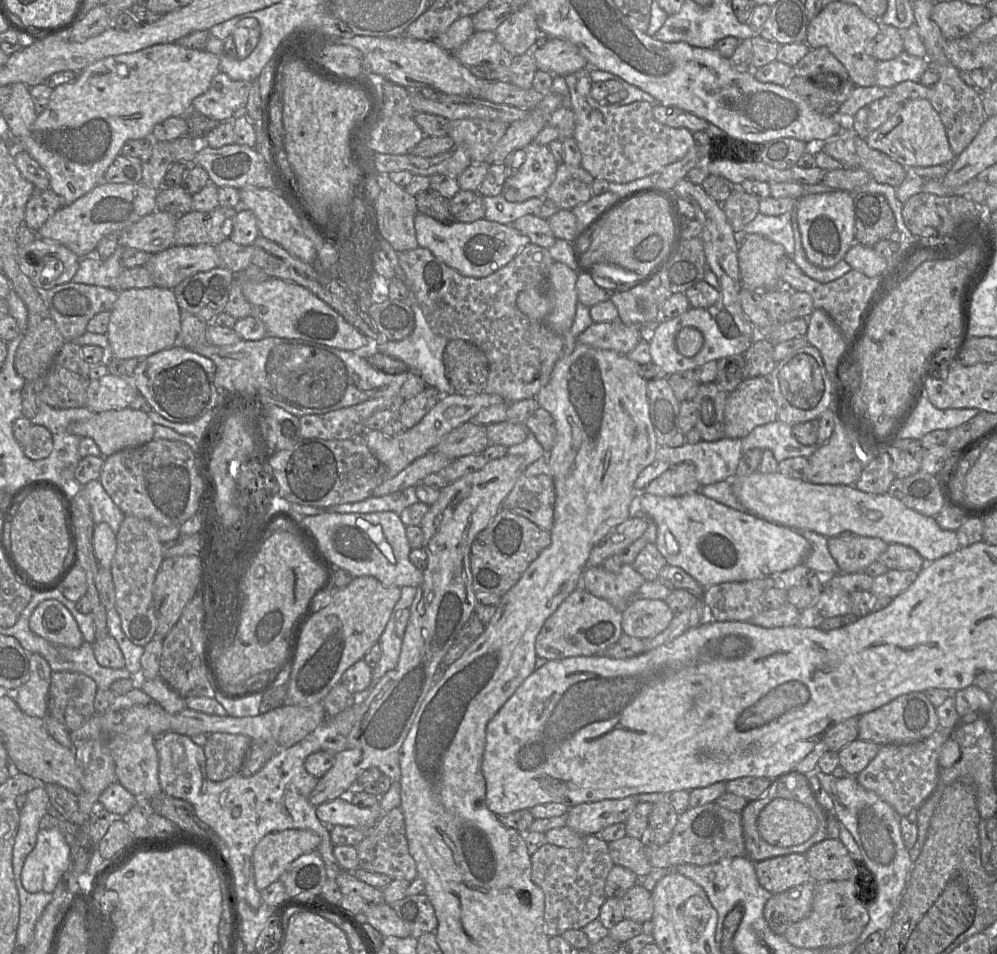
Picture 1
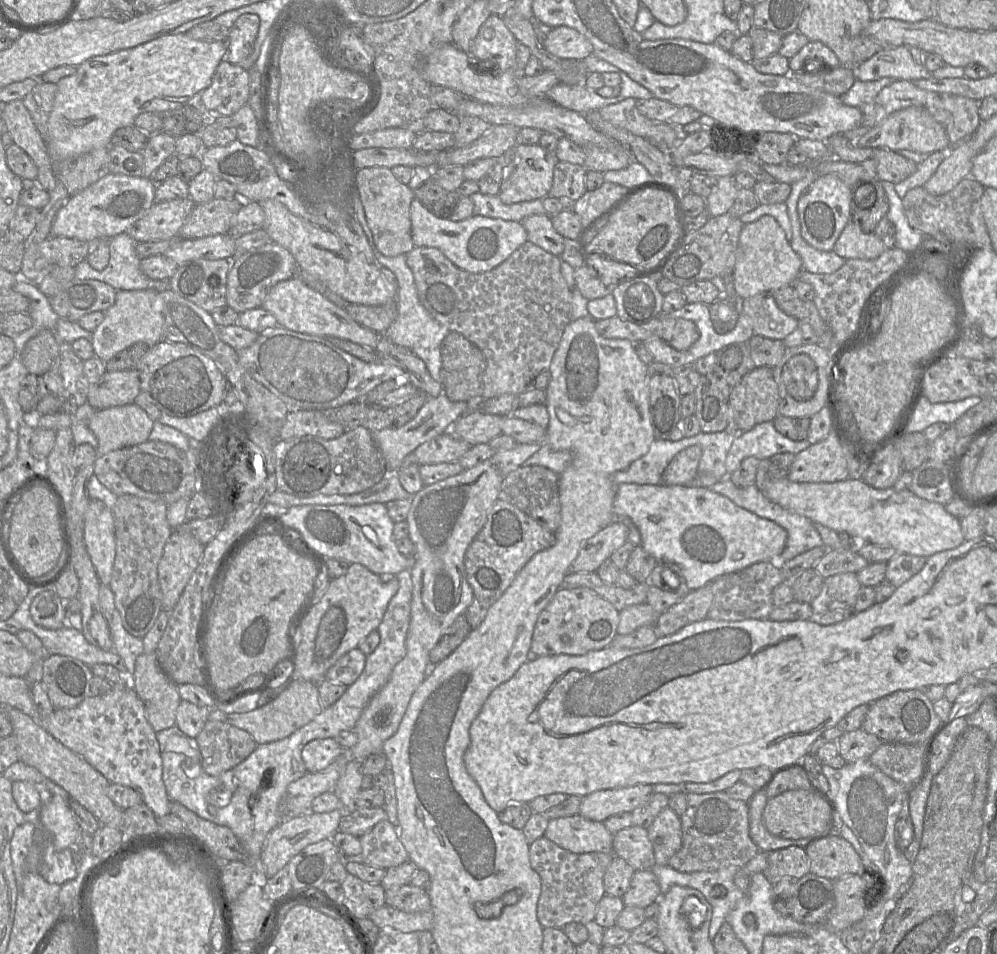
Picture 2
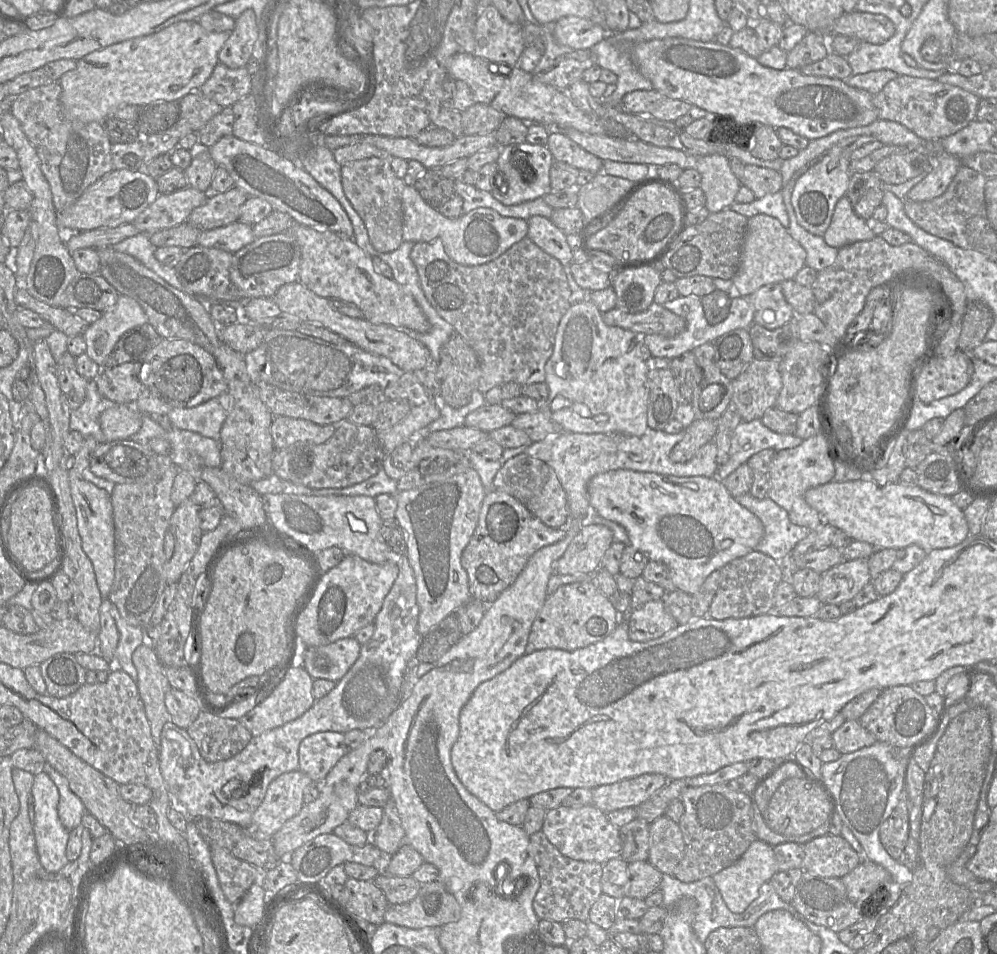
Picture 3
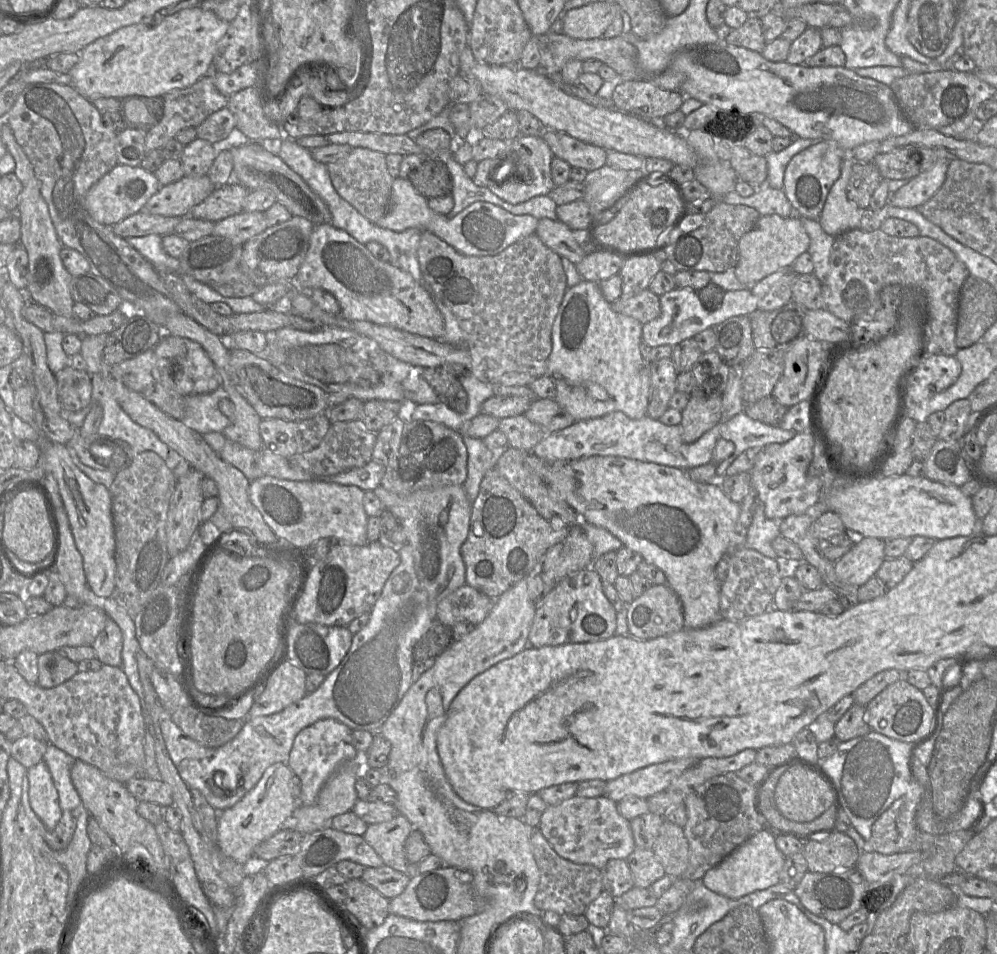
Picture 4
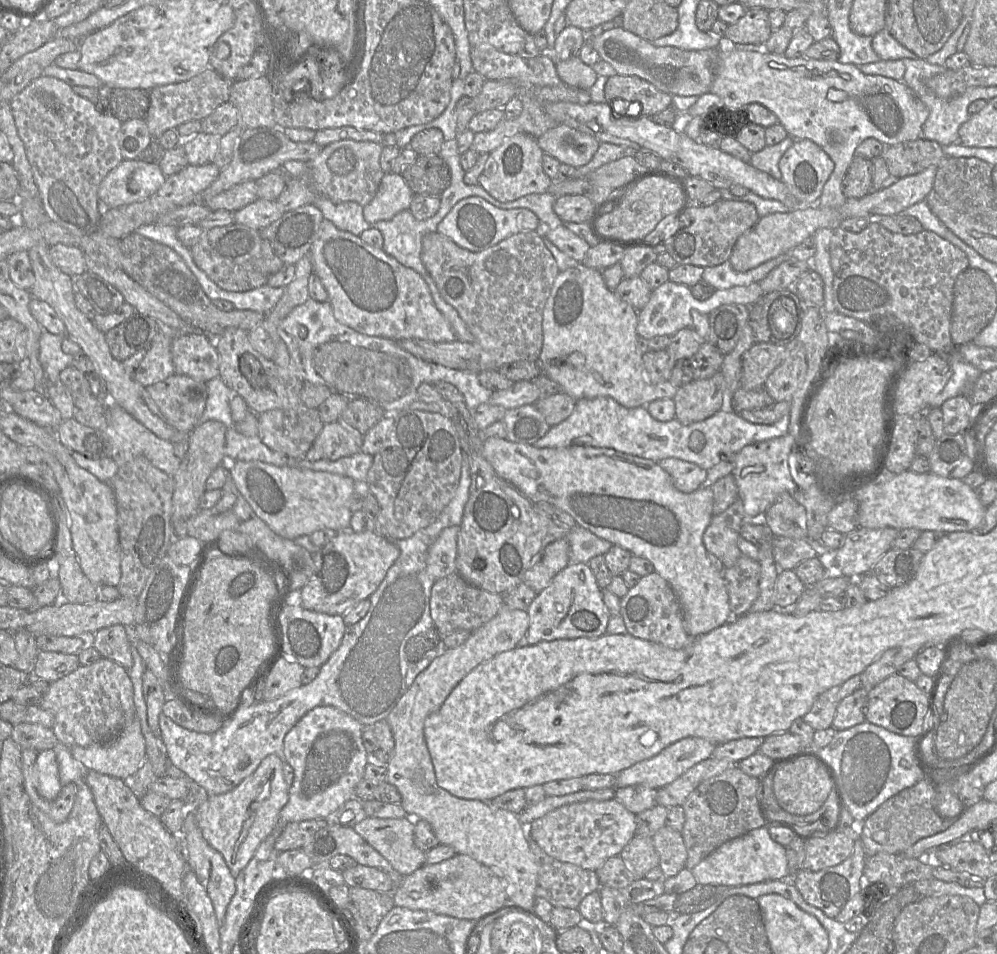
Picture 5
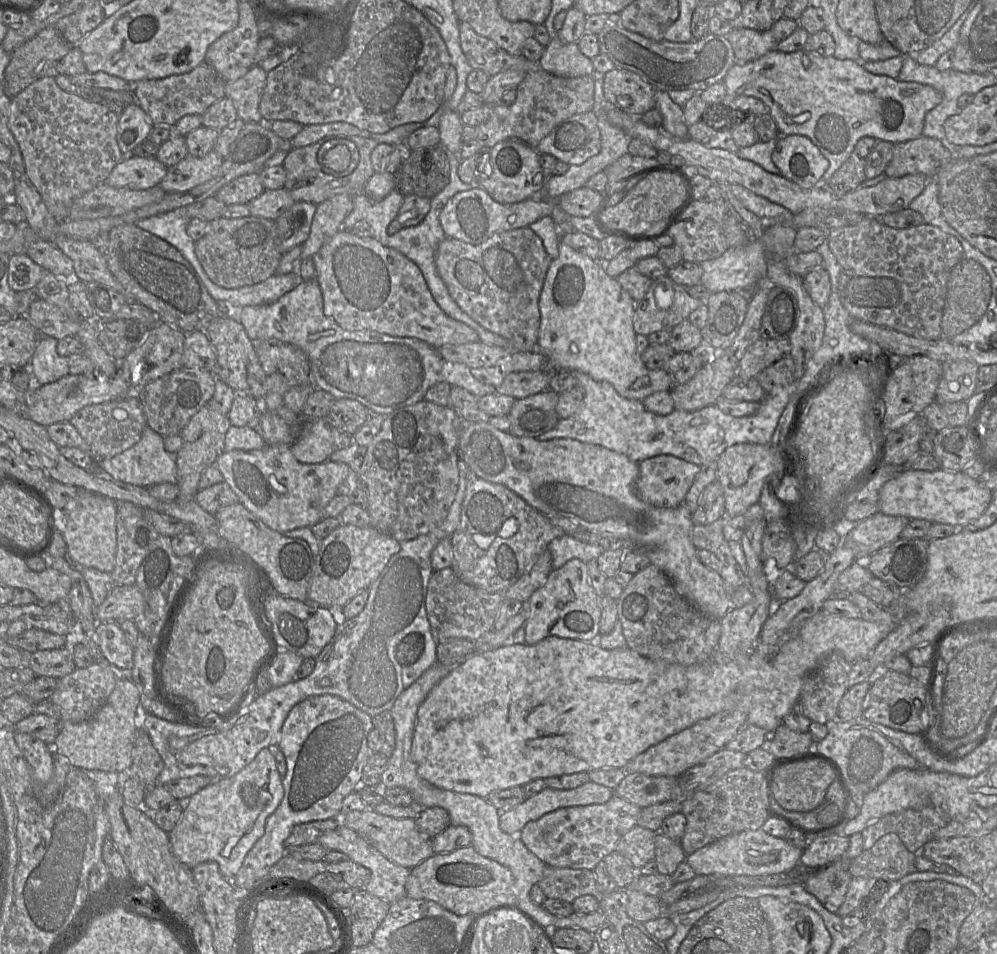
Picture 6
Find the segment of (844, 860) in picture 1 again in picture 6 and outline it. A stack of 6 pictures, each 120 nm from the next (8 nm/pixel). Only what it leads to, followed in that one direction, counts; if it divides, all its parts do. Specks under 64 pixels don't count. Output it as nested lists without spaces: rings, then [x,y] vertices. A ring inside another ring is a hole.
[[[824,834],[809,838],[800,856],[800,864],[808,869],[821,869],[840,859],[849,847],[849,837]]]

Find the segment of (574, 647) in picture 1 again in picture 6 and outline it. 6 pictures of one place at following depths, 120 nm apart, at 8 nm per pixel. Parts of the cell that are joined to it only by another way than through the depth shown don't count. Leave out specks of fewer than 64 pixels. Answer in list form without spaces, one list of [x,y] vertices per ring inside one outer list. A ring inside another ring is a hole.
[[[578,558],[553,569],[546,582],[528,599],[530,614],[525,623],[525,643],[534,645],[549,636],[591,641],[599,637],[600,597],[589,582],[587,563]]]

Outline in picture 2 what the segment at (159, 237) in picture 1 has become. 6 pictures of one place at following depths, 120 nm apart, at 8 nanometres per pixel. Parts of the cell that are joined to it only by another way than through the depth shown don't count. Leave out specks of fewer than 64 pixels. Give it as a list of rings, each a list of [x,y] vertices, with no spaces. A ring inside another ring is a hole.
[[[190,197],[155,202],[125,233],[137,243],[173,239],[195,206]]]

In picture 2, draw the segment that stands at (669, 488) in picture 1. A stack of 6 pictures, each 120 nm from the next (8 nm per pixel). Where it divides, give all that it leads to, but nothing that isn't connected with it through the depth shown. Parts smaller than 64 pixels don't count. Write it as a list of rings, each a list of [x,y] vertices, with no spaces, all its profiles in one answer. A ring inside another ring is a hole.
[[[698,445],[689,446],[671,460],[662,474],[665,485],[689,485],[698,474],[698,465],[702,449]]]

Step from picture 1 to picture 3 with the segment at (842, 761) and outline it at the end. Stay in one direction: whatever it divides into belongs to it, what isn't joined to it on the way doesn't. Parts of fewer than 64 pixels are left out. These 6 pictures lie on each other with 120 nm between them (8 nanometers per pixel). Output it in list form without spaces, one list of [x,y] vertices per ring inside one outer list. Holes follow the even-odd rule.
[[[846,720],[832,734],[834,748],[841,754],[849,754],[875,744],[878,740],[866,730],[859,720]]]

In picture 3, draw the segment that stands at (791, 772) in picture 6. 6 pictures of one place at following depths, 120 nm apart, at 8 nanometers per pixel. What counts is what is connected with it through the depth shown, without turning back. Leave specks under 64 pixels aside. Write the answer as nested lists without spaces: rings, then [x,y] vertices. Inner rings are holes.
[[[790,778],[785,780],[773,794],[765,814],[765,822],[777,834],[801,836],[826,824],[830,811],[829,801],[820,787],[803,778]]]

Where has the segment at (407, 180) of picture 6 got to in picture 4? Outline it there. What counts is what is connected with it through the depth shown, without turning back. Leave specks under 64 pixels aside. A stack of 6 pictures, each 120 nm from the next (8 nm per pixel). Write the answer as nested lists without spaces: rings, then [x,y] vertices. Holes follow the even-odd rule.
[[[424,159],[419,167],[410,172],[408,180],[426,199],[451,195],[453,188],[453,178],[441,159]]]

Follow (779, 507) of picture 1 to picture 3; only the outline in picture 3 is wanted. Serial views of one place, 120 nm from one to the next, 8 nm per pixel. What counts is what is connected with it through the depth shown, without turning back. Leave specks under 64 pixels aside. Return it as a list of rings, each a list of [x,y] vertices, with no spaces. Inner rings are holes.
[[[866,476],[852,481],[830,481],[810,488],[804,499],[825,522],[875,549],[899,550],[914,544],[928,553],[958,545],[968,536],[963,510],[953,503],[951,496],[929,492],[917,484],[896,481],[878,485]]]

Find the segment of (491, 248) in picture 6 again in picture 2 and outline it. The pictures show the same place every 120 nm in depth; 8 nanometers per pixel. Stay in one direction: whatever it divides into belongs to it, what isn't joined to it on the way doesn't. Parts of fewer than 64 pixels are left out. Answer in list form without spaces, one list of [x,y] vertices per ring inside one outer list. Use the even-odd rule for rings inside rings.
[[[526,241],[517,248],[507,259],[495,268],[481,273],[471,273],[461,270],[455,266],[439,249],[434,247],[414,247],[406,254],[406,262],[411,269],[417,293],[421,304],[430,313],[430,315],[441,325],[452,332],[463,335],[467,340],[473,343],[484,355],[486,360],[486,370],[484,374],[484,389],[482,399],[489,399],[502,394],[519,395],[531,390],[545,390],[550,380],[550,364],[566,326],[571,321],[571,303],[572,293],[561,273],[561,259],[537,245]]]

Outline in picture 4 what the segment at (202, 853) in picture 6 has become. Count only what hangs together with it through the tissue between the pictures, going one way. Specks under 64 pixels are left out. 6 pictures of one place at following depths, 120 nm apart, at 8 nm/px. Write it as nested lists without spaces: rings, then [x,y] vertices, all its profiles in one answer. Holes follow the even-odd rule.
[[[275,763],[269,766],[253,789],[234,806],[219,813],[217,846],[226,857],[245,865],[253,857],[257,846],[290,823],[297,808],[297,800],[290,789],[293,775],[287,764]]]

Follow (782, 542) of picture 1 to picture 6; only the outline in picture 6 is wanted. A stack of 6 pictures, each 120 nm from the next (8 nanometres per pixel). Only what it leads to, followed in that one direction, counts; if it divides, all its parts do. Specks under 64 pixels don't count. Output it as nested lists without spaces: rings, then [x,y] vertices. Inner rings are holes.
[[[459,419],[457,434],[459,459],[478,477],[506,486],[546,516],[567,517],[592,532],[606,532],[623,539],[623,543],[632,549],[644,552],[650,563],[669,577],[677,593],[703,614],[721,620],[730,610],[730,597],[725,591],[721,575],[704,565],[697,556],[697,548],[692,541],[692,512],[684,504],[676,508],[660,508],[641,500],[635,491],[639,463],[601,445],[571,438],[541,441],[538,438],[516,436],[501,431],[488,422]]]

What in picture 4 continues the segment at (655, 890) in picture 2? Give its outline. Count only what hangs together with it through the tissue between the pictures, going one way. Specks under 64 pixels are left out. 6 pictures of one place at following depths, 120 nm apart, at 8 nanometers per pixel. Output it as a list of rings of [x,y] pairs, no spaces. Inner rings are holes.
[[[635,848],[627,857],[626,862],[631,870],[636,887],[649,888],[665,875],[663,866],[656,858],[653,849]]]

